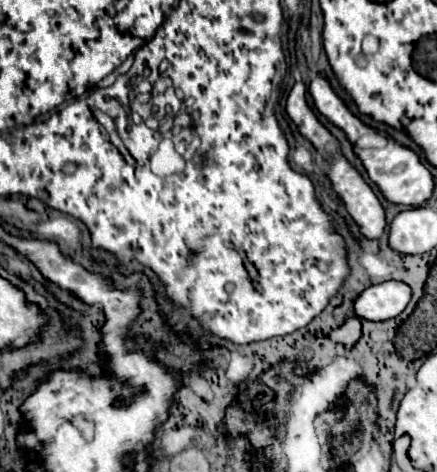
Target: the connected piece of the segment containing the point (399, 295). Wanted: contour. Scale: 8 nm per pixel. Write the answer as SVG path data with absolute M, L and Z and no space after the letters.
M388 280L372 284L354 300L354 314L370 322L384 322L396 318L410 302L410 286L404 282Z

